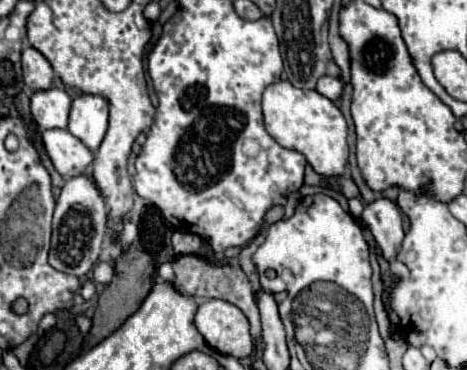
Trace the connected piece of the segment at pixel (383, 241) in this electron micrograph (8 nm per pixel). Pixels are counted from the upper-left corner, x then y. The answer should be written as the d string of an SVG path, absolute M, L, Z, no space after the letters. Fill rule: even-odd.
M382 198L372 204L366 204L362 218L370 226L374 238L380 246L382 256L386 260L394 260L400 250L402 238L404 238L400 208L394 202L390 202L388 198Z

